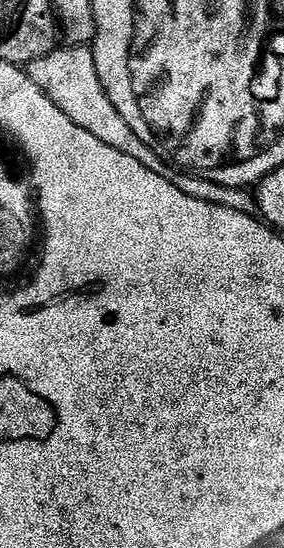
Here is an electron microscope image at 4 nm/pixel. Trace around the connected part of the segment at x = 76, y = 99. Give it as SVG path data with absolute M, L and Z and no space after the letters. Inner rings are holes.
M90 47L58 48L53 54L45 54L45 58L37 58L32 64L26 65L25 71L29 78L33 78L33 82L37 82L37 86L41 86L49 102L53 102L53 106L57 106L61 114L69 114L69 118L73 118L73 122L77 122L81 130L89 130L89 134L93 134L93 138L98 138L100 142L105 142L105 146L113 146L113 150L121 150L121 154L137 158L137 162L141 162L145 170L153 170L153 174L158 174L165 178L165 182L177 186L181 194L189 194L189 198L197 198L201 202L209 202L229 210L248 214L256 211L255 197L250 191L221 186L217 182L194 176L192 172L185 172L182 167L163 160L153 149L145 146L145 142L141 142L141 138L133 134L129 122L125 122L125 118L117 114L117 106L109 102L109 94L105 94L105 86L101 86L101 78L97 78L97 66Z

